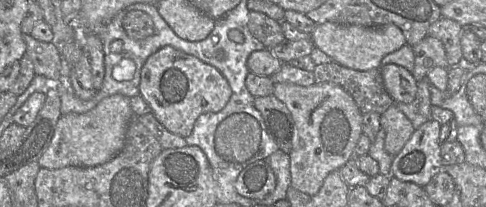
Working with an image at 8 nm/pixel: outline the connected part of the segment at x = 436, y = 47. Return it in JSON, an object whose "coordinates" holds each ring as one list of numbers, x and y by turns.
{"coordinates":[[426,36,412,46,414,53,414,69,412,75,418,82,435,67,450,68,444,45,434,37]]}

